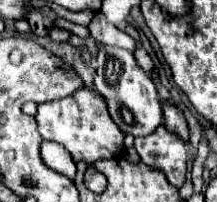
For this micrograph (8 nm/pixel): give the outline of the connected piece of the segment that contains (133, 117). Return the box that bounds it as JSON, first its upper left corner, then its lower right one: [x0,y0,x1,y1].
[95,45,163,137]

